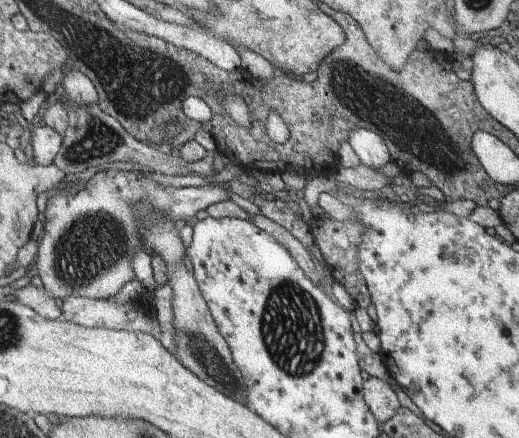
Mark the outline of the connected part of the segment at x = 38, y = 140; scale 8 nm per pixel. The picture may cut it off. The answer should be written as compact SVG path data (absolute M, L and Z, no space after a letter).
M49 126L43 128L34 127L30 132L32 144L28 149L29 155L39 166L48 166L57 155L62 144L62 137Z

